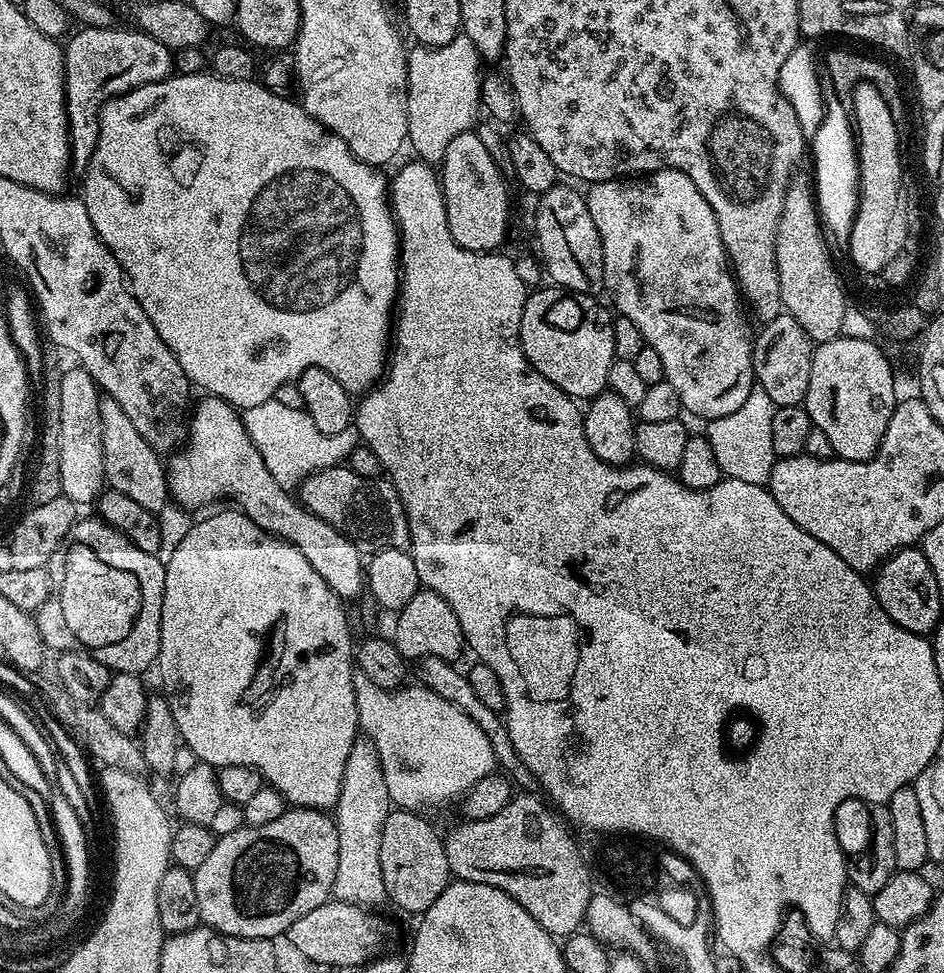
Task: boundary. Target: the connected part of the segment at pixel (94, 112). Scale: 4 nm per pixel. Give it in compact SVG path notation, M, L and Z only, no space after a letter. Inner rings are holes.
M81 27L76 30L80 32L73 31L67 37L68 44L63 45L64 101L68 103L68 145L72 148L70 168L73 173L83 174L92 161L100 133L100 109L107 100L173 75L172 49L144 31L127 27Z

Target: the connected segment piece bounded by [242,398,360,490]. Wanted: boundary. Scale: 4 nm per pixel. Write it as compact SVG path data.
M274 398L243 409L242 419L250 442L258 446L258 454L262 454L262 462L266 462L266 470L274 474L278 486L289 490L297 489L312 473L341 465L360 442L355 427L338 434L322 434L322 430L314 426L314 418L310 418L303 407L295 409Z

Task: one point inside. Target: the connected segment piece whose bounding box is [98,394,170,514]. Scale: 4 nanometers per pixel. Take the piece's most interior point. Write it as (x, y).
(131, 467)

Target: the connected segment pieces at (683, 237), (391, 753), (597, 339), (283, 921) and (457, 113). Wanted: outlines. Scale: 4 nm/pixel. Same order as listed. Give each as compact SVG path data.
M663 168L657 172L637 175L635 178L597 180L589 188L592 189L586 192L586 199L590 218L594 218L594 226L598 230L598 238L602 238L604 251L604 286L609 293L612 291L612 300L617 308L615 311L621 316L630 318L630 322L634 322L634 326L642 330L645 345L658 352L659 357L662 358L662 366L665 367L664 379L670 382L670 386L674 386L674 390L678 390L680 406L685 413L693 412L696 416L704 416L703 418L734 414L734 410L738 410L738 406L746 402L750 390L754 387L752 375L754 332L753 329L748 329L748 320L744 317L746 308L728 263L718 218L714 218L714 210L710 210L710 202L702 198L702 190L698 190L698 186L694 186L694 182L690 182L690 178L686 178L686 174L682 174L677 168Z
M358 670L353 671L352 681L360 732L374 746L376 756L380 759L382 774L386 778L386 790L397 809L425 810L424 808L436 808L447 800L459 801L479 780L493 775L497 763L490 738L486 738L478 722L462 714L462 710L446 702L446 698L438 698L434 690L423 686L401 686L394 689L374 686L374 682L370 682L370 678L366 678L366 674Z
M529 291L522 310L519 337L526 358L542 378L550 378L558 390L577 401L588 402L609 387L610 366L617 360L612 325L614 316L599 304L596 296L581 295L579 300L584 311L580 325L577 328L555 328L548 321L548 308L555 306L555 298L544 292Z
M289 807L282 818L274 818L274 822L266 822L266 826L245 826L234 830L234 834L219 837L206 862L192 872L201 925L227 936L275 941L276 936L283 937L298 918L329 900L337 874L338 830L335 819L318 808Z
M462 34L456 35L452 41L436 47L416 46L408 57L408 101L406 102L406 122L408 123L407 143L412 144L415 155L425 164L439 166L446 158L446 150L450 142L458 134L469 131L477 123L476 111L481 111L482 61L474 42Z

